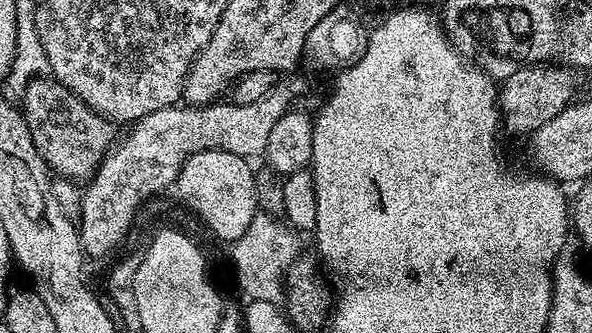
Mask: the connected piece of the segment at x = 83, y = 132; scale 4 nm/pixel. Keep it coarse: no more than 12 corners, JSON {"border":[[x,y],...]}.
{"border":[[53,78],[20,107],[55,177],[86,182],[115,125]]}

